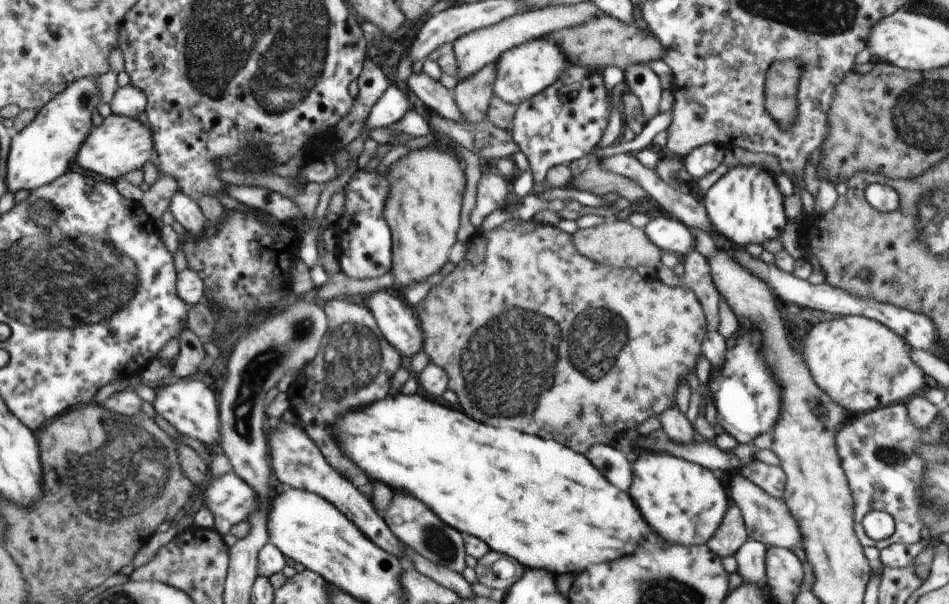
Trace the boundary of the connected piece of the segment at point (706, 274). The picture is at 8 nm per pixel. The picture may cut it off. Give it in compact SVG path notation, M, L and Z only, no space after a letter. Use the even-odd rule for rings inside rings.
M695 250L685 255L682 265L683 274L680 277L676 277L671 269L656 269L657 280L671 287L685 286L695 292L702 305L703 316L707 319L707 330L716 331L719 324L720 294L712 282L707 259Z

